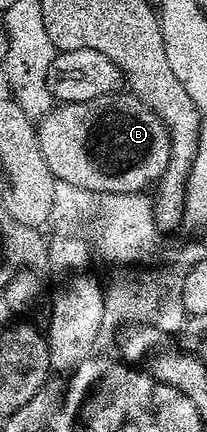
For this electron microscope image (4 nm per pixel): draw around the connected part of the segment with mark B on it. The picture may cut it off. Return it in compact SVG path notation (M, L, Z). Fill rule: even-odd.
M126 90L109 92L106 96L92 98L92 102L76 102L75 104L59 103L37 121L36 127L38 129L38 141L40 142L40 154L44 154L44 162L48 162L48 170L52 170L55 181L63 180L64 182L68 182L68 186L80 186L80 190L142 194L151 186L157 185L159 177L164 172L164 166L168 166L170 139L168 138L168 130L164 126L164 122L156 114L152 114L152 110L148 110L148 106L144 106L144 102L140 102Z

